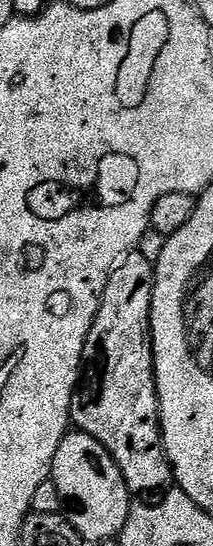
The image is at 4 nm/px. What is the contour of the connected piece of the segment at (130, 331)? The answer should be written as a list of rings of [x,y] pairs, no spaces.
[[[135,251],[118,263],[114,274],[104,287],[102,305],[98,308],[92,331],[82,352],[85,365],[84,380],[75,392],[70,405],[70,420],[80,433],[92,435],[116,459],[116,467],[124,475],[132,495],[150,493],[172,481],[170,460],[162,448],[162,423],[158,415],[158,388],[154,382],[154,341],[150,337],[150,308],[154,290],[154,261],[146,258],[142,251]]]

